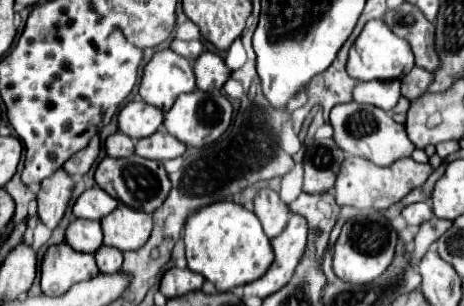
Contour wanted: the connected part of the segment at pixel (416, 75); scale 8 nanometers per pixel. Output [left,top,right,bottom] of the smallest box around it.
[401,67,433,101]

